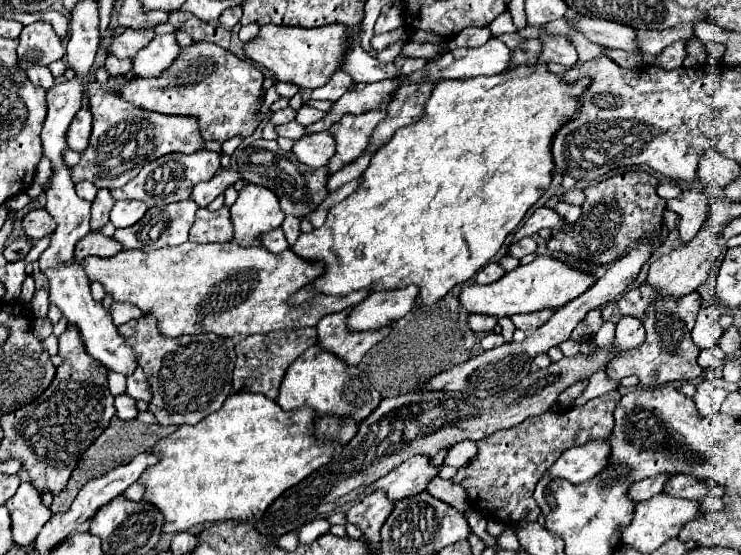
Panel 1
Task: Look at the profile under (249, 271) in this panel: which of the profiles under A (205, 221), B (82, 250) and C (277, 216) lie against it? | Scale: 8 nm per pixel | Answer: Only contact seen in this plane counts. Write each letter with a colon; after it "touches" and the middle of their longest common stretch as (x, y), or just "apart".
A: touches (209, 242)
B: touches (99, 255)
C: touches (244, 246)

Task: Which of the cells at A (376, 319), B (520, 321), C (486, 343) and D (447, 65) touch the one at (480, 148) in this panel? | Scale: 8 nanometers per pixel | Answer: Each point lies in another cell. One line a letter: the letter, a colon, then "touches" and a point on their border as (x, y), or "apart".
A: touches (400, 288)
B: apart
C: apart
D: touches (473, 76)

